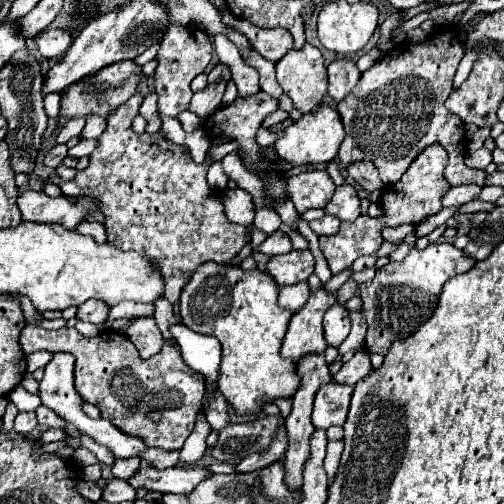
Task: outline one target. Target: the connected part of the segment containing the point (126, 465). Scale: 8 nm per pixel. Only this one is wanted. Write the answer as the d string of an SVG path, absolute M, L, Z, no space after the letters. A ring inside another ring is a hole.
M140 458L116 459L115 464L111 466L111 472L115 478L129 480L129 476L133 476L139 467Z

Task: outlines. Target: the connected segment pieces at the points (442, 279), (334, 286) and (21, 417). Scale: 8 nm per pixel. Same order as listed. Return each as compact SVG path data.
M447 242L429 244L425 250L413 248L401 262L389 262L375 272L371 282L361 284L363 316L367 320L365 350L369 354L387 354L395 340L405 340L421 324L425 324L437 308L443 284L475 266L475 258L467 256L463 250Z
M347 268L339 274L333 275L333 277L324 284L324 288L329 293L337 292L340 287L349 279L351 275L351 269Z
M19 412L19 414L17 414L17 418L15 418L15 432L17 432L17 434L27 436L35 426L37 426L35 412Z

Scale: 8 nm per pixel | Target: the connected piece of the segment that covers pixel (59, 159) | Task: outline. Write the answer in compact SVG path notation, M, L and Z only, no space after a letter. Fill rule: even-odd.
M65 144L56 145L49 151L49 154L45 156L45 164L47 166L59 166L62 164L63 160L67 157L68 147Z

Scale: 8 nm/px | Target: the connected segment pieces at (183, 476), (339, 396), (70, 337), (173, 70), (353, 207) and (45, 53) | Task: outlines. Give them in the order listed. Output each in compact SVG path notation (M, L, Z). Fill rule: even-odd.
M141 464L137 476L129 480L133 488L147 488L147 490L157 490L157 492L173 492L173 494L187 494L191 492L201 480L205 480L211 472L207 472L201 466L173 466L165 470L157 470L149 464Z
M329 382L315 394L313 426L327 430L331 426L343 426L349 410L353 386Z
M27 324L21 332L19 344L25 354L45 350L45 346L55 346L55 350L73 354L77 360L75 362L75 388L85 402L95 404L101 410L103 418L111 420L121 432L143 438L147 442L147 446L155 446L155 448L163 448L163 450L181 450L183 448L183 442L191 434L195 420L197 420L197 412L203 404L205 380L203 380L203 376L195 376L195 372L191 372L183 364L183 358L179 356L179 344L173 338L165 340L161 352L157 352L149 360L141 360L137 348L131 344L131 340L125 334L115 332L115 330L103 330L95 338L85 338L75 328L67 328L67 326L61 330L45 330L41 326ZM151 410L157 410L161 414L161 418L151 420L147 416L147 412L151 412Z
M171 24L167 28L167 34L163 36L161 48L157 52L159 66L155 70L155 90L159 94L159 112L163 116L177 118L183 110L189 108L193 96L189 84L197 74L201 74L207 68L207 64L211 62L211 52L213 52L211 40L201 28L179 24Z
M347 182L341 184L341 186L337 186L333 198L325 206L325 212L337 216L339 220L349 220L349 222L357 220L357 216L361 214L359 212L359 196L357 196L357 190L351 184L347 184Z
M47 28L39 32L33 40L43 58L57 58L65 54L67 48L71 46L71 32L63 28Z

